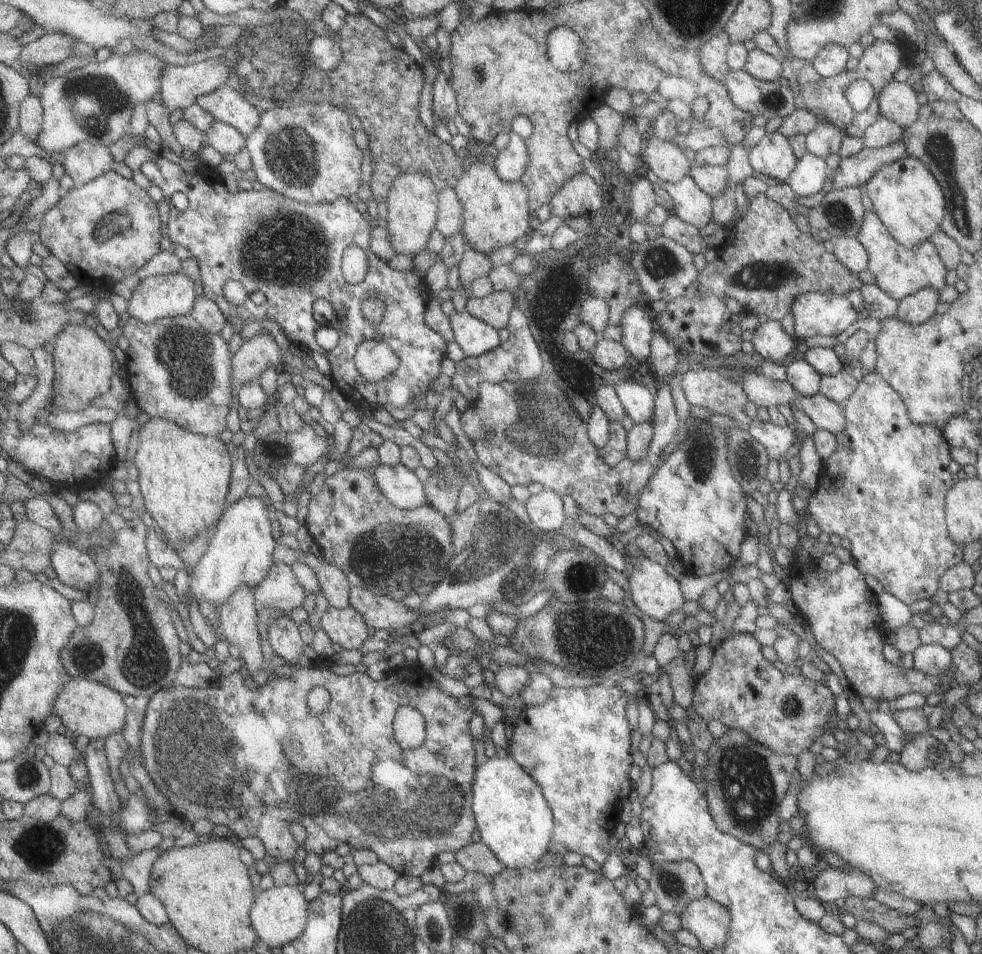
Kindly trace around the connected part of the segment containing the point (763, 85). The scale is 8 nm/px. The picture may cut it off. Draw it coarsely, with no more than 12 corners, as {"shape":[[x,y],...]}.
{"shape":[[728,71],[732,104],[753,116],[784,118],[799,105],[790,86]]}

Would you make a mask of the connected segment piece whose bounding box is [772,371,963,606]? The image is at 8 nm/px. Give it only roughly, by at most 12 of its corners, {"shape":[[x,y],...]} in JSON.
{"shape":[[874,371],[798,515],[910,606],[963,561],[951,446]]}

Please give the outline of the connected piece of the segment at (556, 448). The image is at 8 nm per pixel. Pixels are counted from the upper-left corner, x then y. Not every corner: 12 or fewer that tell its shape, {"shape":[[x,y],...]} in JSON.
{"shape":[[654,328],[653,435],[607,465],[554,378],[482,381],[462,414],[478,460],[588,515],[634,512],[676,438],[685,359]]}

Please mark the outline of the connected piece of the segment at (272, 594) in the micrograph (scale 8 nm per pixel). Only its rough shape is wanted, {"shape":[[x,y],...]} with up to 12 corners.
{"shape":[[276,563],[255,591],[258,608],[286,613],[309,594],[294,567]]}

